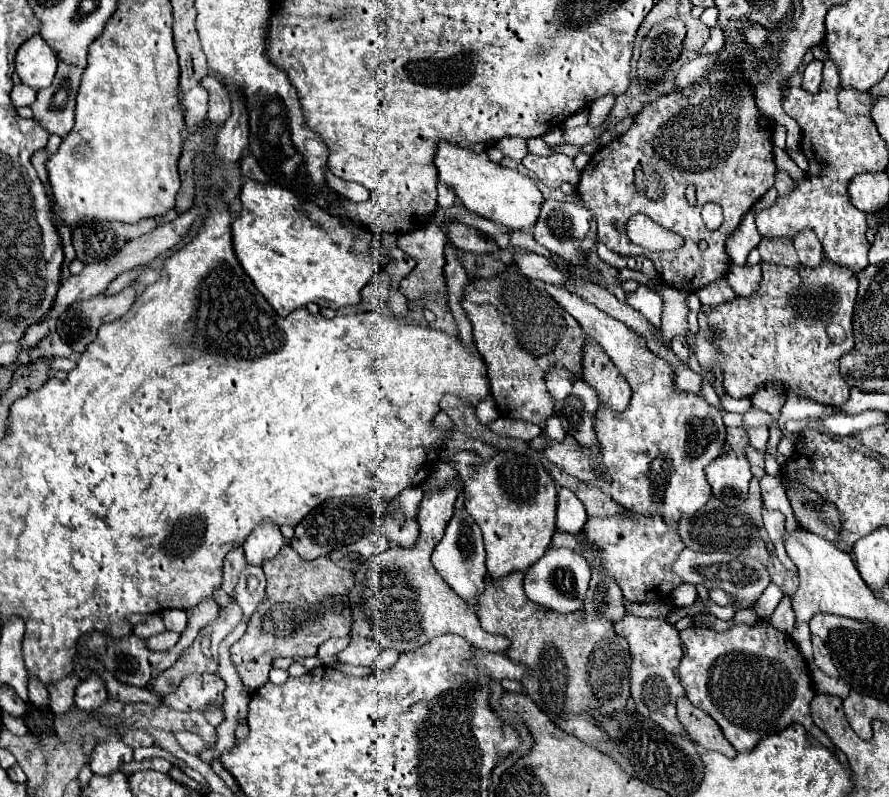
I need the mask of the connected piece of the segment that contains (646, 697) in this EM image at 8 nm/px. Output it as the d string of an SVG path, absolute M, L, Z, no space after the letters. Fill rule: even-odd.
M625 615L621 621L615 623L617 635L625 637L629 641L629 651L633 657L631 663L631 697L637 705L637 711L645 717L651 719L653 723L659 723L663 731L673 733L673 735L685 735L683 725L677 719L675 713L675 701L685 695L679 679L675 677L675 667L679 665L683 657L683 643L679 639L679 631L667 623L663 617L633 617Z

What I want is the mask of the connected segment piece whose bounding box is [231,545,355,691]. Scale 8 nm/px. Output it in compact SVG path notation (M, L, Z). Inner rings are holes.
M285 545L277 557L263 563L263 573L267 577L265 599L253 613L245 635L231 647L239 677L251 691L269 681L273 659L293 655L315 657L323 641L331 637L347 637L353 625L349 589L355 583L355 575L331 563L329 555L305 561Z

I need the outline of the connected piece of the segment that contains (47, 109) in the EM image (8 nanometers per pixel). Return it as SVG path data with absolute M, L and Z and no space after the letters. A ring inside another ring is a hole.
M59 59L59 67L53 85L37 91L37 99L31 105L33 119L49 133L65 137L73 127L75 97L81 85L81 67L71 67Z

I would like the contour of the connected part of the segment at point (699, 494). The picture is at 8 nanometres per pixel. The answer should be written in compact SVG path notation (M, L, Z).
M543 283L543 287L579 321L583 331L605 349L633 389L631 403L621 413L599 403L595 413L595 445L581 447L573 435L565 435L563 441L549 439L549 447L543 455L565 473L591 487L599 487L631 513L645 517L661 515L669 527L677 529L683 517L695 517L711 499L705 467L721 455L725 445L727 429L721 413L697 395L679 393L673 385L673 367L665 359L653 355L647 349L645 339L635 335L627 325L599 311L565 287L551 283Z

